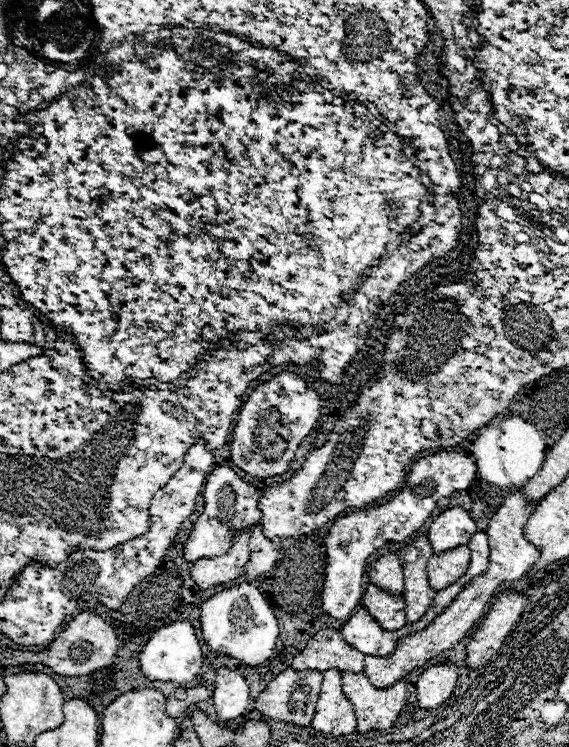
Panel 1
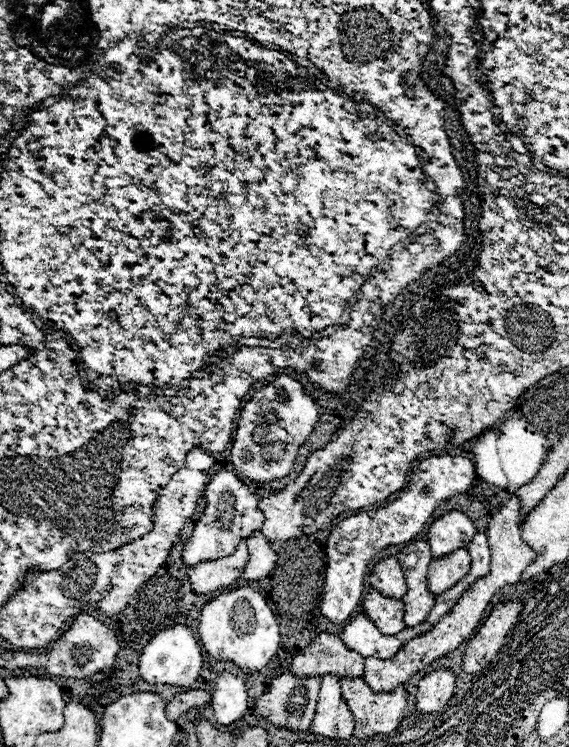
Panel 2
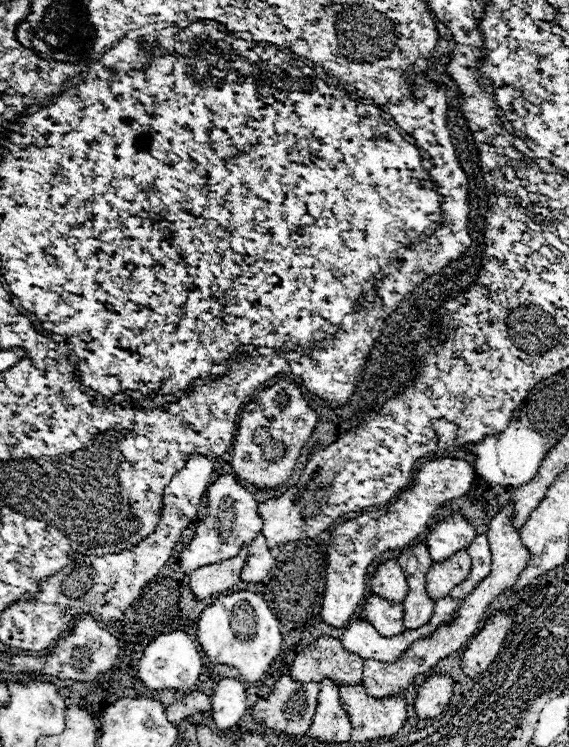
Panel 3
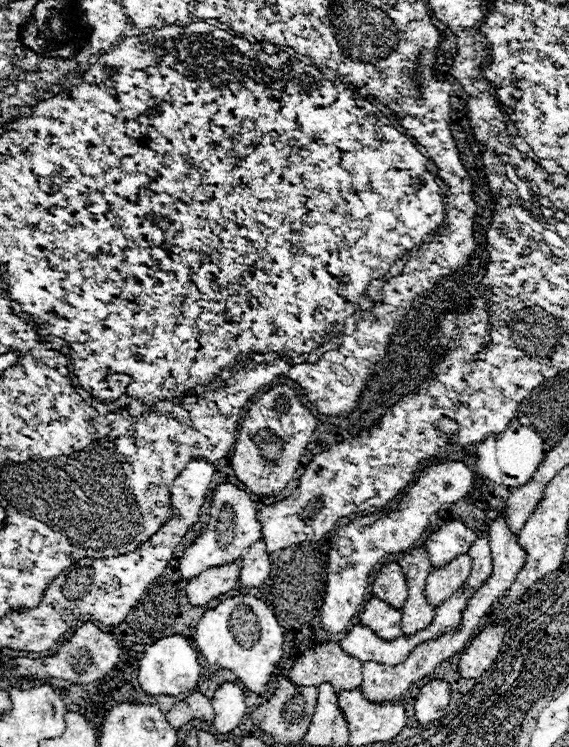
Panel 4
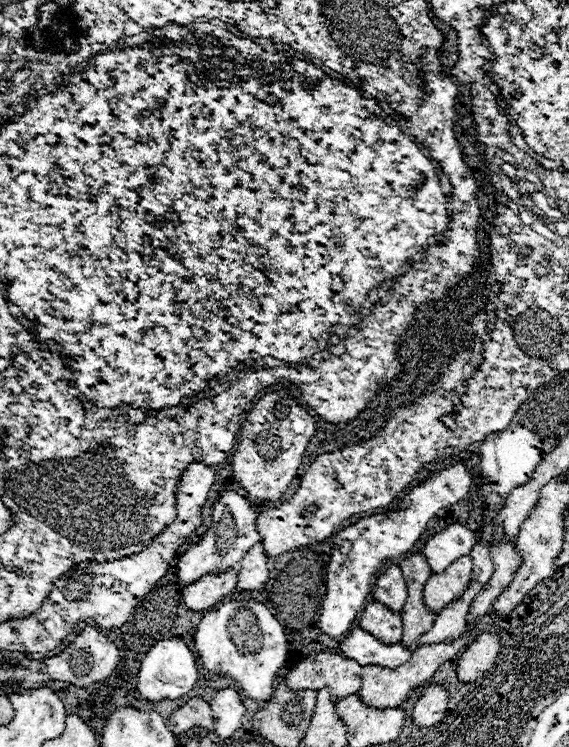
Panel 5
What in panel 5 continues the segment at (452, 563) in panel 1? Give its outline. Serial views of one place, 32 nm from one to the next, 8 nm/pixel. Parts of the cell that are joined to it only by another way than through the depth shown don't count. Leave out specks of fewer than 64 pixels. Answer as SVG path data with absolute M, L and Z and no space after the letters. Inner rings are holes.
M462 556L458 560L454 560L454 564L450 564L450 568L438 572L438 574L430 574L430 580L426 582L424 588L424 602L426 606L438 614L442 610L442 606L446 606L452 598L460 596L460 592L464 592L468 588L472 576L472 558L470 556Z

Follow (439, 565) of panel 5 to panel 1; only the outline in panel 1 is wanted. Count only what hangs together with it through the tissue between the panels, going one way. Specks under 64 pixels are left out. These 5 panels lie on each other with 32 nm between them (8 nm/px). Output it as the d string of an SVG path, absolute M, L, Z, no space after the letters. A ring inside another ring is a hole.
M454 506L444 510L432 520L428 528L428 538L430 538L434 554L438 554L458 544L468 544L474 532L476 532L476 524L470 518L468 510Z

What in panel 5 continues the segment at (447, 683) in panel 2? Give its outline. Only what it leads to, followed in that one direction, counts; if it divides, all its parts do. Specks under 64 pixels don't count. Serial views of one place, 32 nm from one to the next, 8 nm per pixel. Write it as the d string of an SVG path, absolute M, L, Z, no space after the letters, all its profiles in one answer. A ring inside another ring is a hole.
M436 682L426 684L422 694L418 696L418 702L414 704L414 722L420 728L434 726L444 718L446 704L448 704L448 692Z

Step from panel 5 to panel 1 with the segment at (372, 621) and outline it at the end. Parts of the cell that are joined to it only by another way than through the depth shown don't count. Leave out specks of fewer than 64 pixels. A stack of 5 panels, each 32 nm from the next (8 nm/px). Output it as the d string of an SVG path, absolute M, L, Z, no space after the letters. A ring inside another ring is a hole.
M368 584L362 596L362 604L386 630L402 628L406 624L404 596L394 596L394 594L382 592L382 588L378 588L376 584Z

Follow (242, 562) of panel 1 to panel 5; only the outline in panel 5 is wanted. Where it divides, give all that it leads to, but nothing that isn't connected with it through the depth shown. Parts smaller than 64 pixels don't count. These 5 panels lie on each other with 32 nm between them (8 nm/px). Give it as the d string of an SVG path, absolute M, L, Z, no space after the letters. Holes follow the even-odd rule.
M230 568L228 572L212 572L196 580L194 584L186 586L184 602L192 610L208 610L218 604L226 594L236 590L238 568Z

